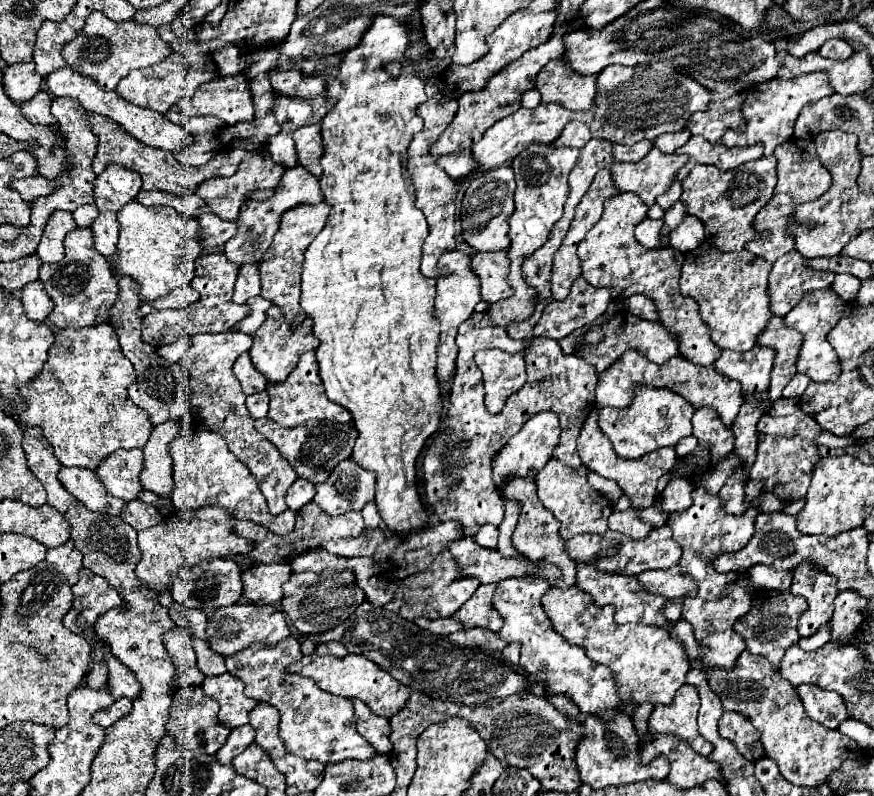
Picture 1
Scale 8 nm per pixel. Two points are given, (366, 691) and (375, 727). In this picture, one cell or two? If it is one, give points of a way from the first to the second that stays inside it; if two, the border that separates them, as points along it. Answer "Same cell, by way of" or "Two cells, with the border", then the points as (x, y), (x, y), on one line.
Two cells, with the border (350, 698), (363, 701), (371, 710), (371, 713), (389, 719)

